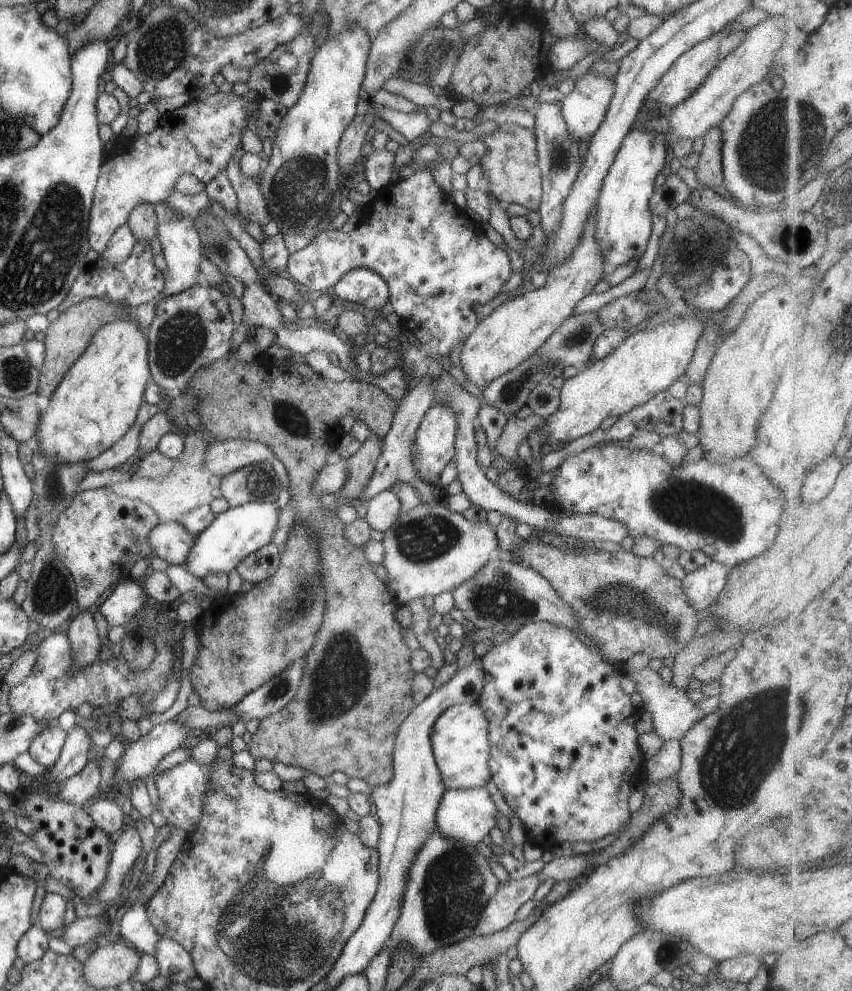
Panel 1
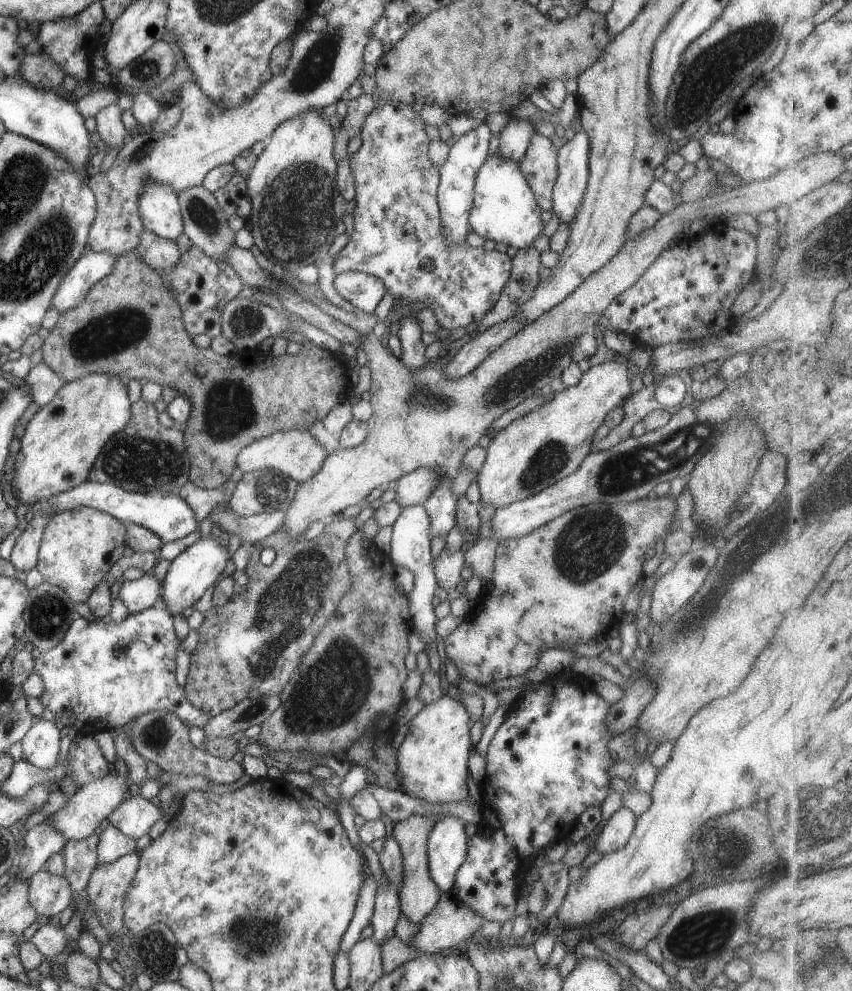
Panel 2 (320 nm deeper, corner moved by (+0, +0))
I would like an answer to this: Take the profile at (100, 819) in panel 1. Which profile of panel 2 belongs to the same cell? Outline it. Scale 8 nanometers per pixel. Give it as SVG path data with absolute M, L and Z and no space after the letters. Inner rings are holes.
M104 824L101 832L98 834L98 842L95 850L95 866L111 864L117 858L134 852L135 843L133 838L121 834L115 826Z

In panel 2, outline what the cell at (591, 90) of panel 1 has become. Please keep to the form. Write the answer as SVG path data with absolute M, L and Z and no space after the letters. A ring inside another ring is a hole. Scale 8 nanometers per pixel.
M583 128L575 130L571 140L564 140L556 157L557 177L552 189L551 211L560 222L569 225L588 178L589 136Z

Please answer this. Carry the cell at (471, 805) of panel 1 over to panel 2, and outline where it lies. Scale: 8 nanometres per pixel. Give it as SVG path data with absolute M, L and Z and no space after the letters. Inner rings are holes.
M455 816L440 817L431 830L427 830L426 860L429 877L442 893L449 893L455 872L465 861L468 837L463 820Z

